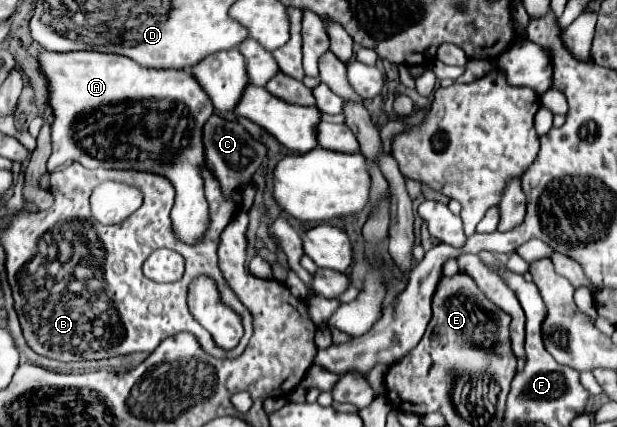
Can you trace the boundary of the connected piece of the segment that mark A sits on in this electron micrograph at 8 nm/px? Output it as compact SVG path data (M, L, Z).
M41 51L37 55L39 71L47 79L49 107L53 111L51 143L53 153L47 161L47 169L55 171L63 163L81 163L87 169L131 169L155 173L171 181L175 187L175 205L171 211L173 229L181 241L189 245L199 241L203 229L207 229L209 211L203 195L201 171L211 171L205 163L203 125L213 113L213 105L191 73L181 69L147 69L123 55L99 53L99 51L71 51L53 53Z

